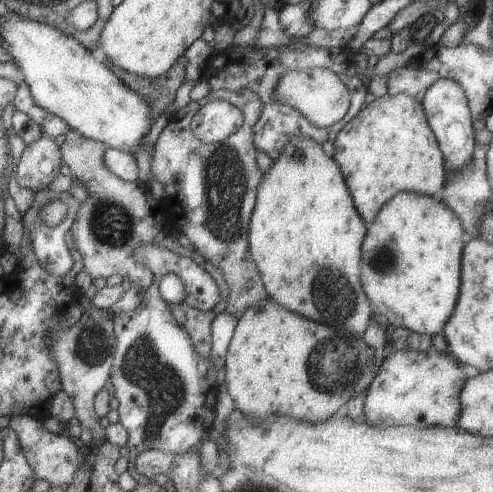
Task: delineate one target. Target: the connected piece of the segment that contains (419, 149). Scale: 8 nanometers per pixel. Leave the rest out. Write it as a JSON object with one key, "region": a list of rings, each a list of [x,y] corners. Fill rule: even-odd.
{"region":[[[406,93],[386,94],[382,98],[374,99],[372,103],[360,109],[354,119],[344,125],[333,145],[335,146],[333,159],[338,163],[338,167],[344,175],[356,210],[364,219],[366,226],[372,224],[378,211],[394,195],[402,192],[414,192],[432,197],[444,188],[444,183],[446,183],[447,172],[444,167],[444,157],[428,124],[426,111],[421,102]]]}

